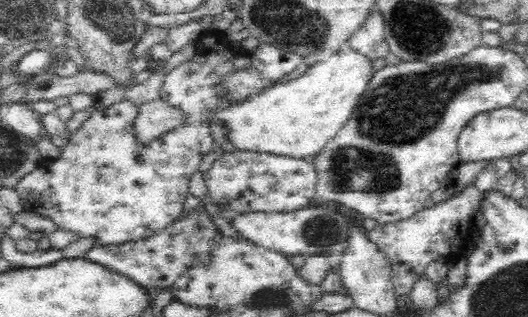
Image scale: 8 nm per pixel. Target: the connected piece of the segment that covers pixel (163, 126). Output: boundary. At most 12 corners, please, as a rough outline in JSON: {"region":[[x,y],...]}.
{"region":[[157,99],[139,105],[137,138],[148,144],[188,116]]}

